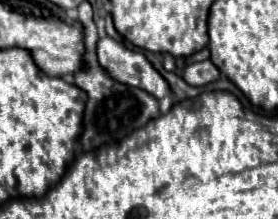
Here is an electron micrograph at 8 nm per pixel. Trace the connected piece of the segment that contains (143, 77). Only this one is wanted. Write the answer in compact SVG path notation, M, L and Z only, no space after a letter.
M103 37L97 41L97 61L111 79L123 85L139 87L151 93L155 99L171 93L167 81L153 69L143 53L125 49L111 37Z

